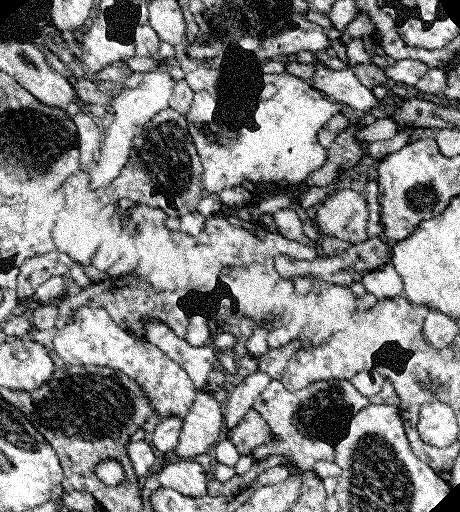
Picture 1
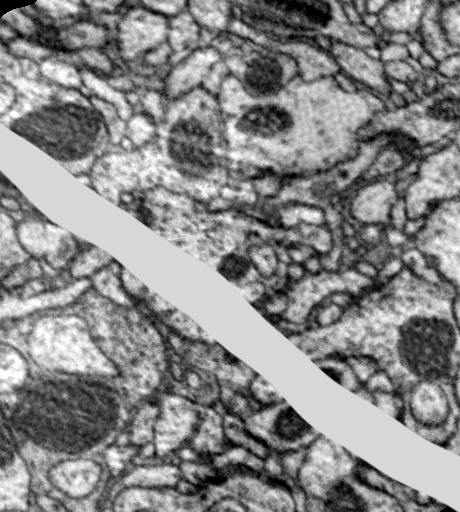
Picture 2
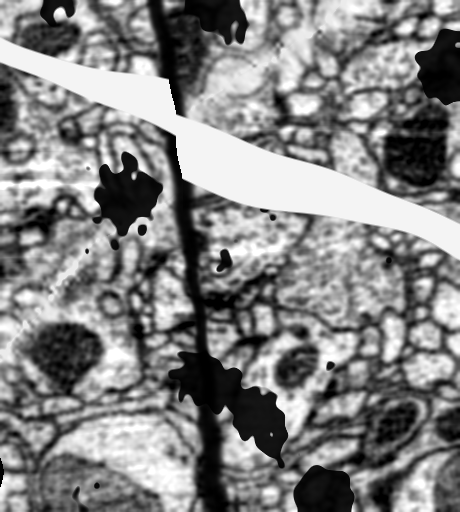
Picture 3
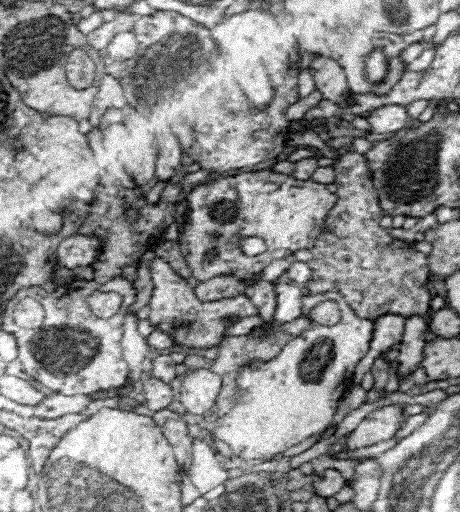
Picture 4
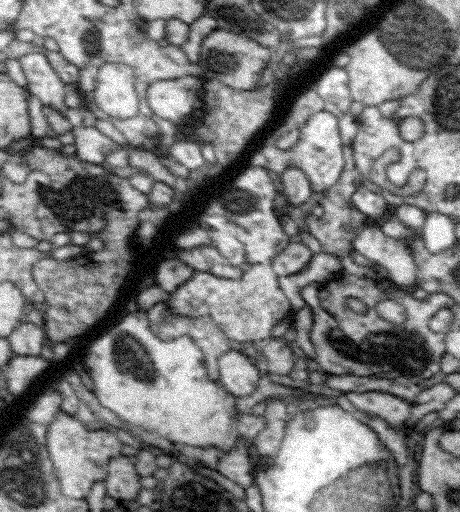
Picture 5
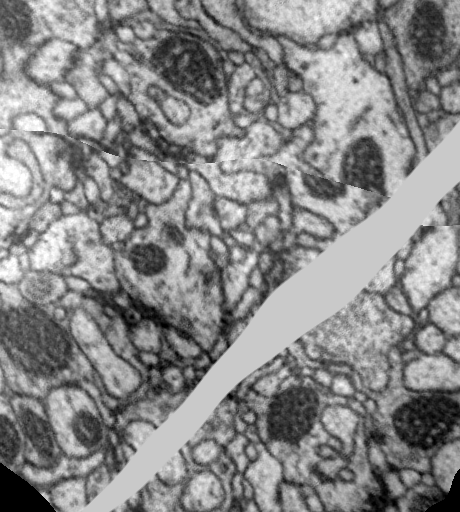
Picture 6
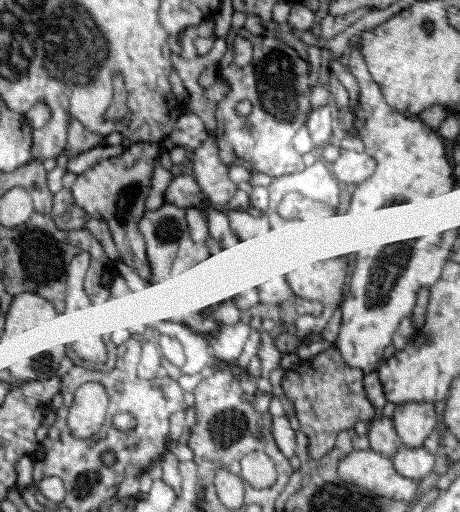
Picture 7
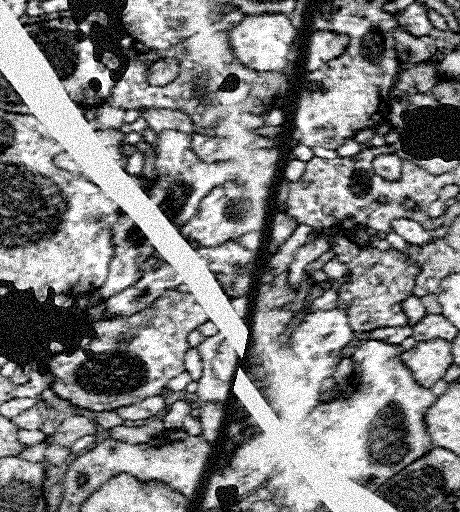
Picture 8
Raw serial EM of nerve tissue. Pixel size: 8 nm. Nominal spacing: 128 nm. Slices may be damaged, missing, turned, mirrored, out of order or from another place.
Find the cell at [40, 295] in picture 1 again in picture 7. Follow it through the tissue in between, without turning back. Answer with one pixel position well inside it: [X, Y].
[150, 363]

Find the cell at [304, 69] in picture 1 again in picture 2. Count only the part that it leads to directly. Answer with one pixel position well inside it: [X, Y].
[313, 62]

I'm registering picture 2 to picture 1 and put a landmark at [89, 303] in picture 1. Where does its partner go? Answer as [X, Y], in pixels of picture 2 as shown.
[62, 311]

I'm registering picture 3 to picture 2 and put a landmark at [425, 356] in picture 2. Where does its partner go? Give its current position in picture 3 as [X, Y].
[51, 341]

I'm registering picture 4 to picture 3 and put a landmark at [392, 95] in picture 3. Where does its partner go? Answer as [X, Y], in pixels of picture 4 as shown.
[399, 112]

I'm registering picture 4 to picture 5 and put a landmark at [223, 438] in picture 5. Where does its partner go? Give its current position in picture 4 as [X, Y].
[220, 452]

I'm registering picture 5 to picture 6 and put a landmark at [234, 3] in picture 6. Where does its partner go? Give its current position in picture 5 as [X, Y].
[368, 421]

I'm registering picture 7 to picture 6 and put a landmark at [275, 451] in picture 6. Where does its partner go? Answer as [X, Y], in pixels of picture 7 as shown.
[187, 463]

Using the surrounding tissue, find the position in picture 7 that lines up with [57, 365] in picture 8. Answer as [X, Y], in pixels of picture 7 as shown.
[252, 66]

